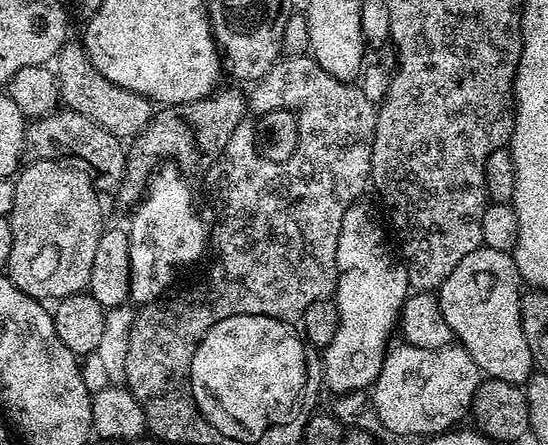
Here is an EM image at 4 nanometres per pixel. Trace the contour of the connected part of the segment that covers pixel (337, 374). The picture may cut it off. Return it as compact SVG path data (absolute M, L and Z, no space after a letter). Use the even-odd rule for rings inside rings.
M357 203L355 205L349 205L346 215L342 215L342 231L338 237L338 255L336 256L336 291L334 294L334 300L336 306L338 307L338 332L334 334L334 339L330 339L328 346L323 349L322 357L324 357L324 369L322 368L322 381L325 386L328 385L333 389L336 395L354 393L358 391L367 390L369 387L375 385L378 375L382 371L384 366L384 356L388 353L390 348L390 342L392 333L397 332L398 322L400 319L400 310L404 307L404 302L408 300L410 296L410 286L408 283L408 271L404 268L403 264L394 256L392 258L392 253L390 250L384 246L384 233L386 237L386 229L383 224L380 225L376 222L376 217L372 214L372 209L368 205L363 205L363 203Z

